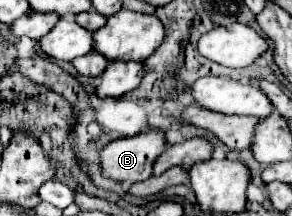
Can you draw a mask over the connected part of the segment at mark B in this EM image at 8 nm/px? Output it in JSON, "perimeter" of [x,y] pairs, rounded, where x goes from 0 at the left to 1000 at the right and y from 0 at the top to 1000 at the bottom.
{"perimeter":[[[534,597],[514,616],[397,644],[342,708],[356,810],[432,856],[493,838],[521,810],[527,745],[562,708],[568,681],[575,662],[562,606]]]}

